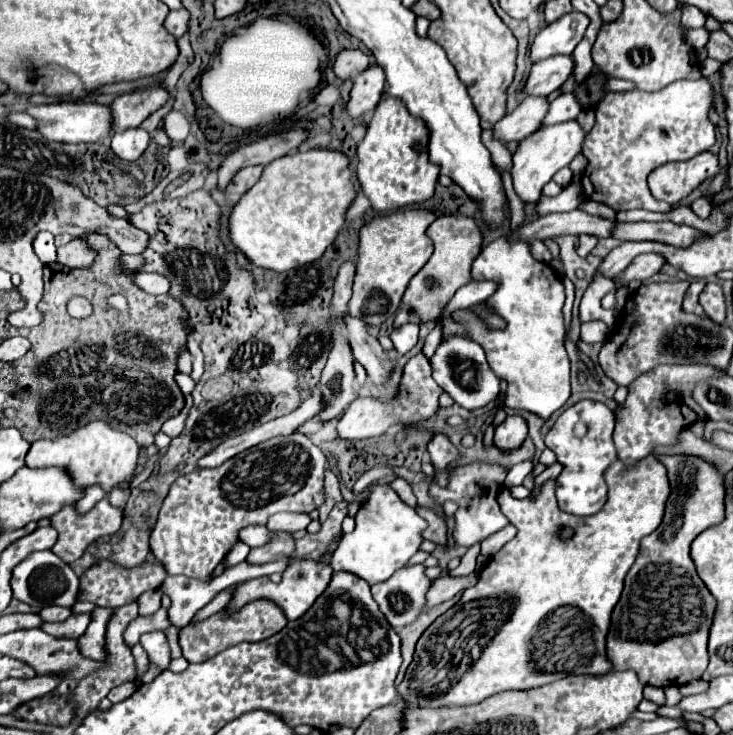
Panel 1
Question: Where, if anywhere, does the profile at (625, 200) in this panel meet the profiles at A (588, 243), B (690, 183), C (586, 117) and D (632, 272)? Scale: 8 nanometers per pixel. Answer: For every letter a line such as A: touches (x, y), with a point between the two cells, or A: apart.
A: apart
B: touches (665, 163)
C: touches (594, 122)
D: apart

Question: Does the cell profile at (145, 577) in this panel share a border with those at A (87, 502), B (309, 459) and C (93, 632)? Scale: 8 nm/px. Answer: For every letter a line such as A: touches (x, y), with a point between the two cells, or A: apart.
A: apart
B: touches (163, 565)
C: touches (105, 606)

